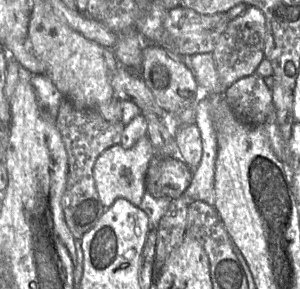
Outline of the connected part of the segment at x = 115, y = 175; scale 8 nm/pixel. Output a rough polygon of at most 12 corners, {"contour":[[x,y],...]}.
{"contour":[[148,135],[115,144],[93,173],[105,208],[117,198],[139,205],[156,151]]}

